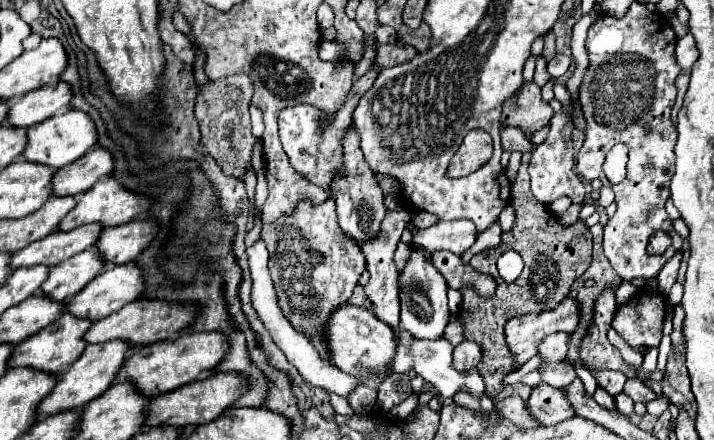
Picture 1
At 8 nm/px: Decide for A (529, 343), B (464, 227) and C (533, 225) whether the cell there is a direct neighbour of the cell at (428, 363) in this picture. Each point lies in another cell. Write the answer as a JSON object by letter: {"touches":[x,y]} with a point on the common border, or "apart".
{"A":"apart","B":"apart","C":{"touches":[481,378]}}

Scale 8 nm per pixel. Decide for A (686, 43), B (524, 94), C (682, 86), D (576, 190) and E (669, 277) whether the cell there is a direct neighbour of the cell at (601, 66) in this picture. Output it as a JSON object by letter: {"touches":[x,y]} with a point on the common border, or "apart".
{"A":{"touches":[675,57]},"B":"apart","C":{"touches":[675,100]},"D":{"touches":[576,169]},"E":{"touches":[665,262]}}

